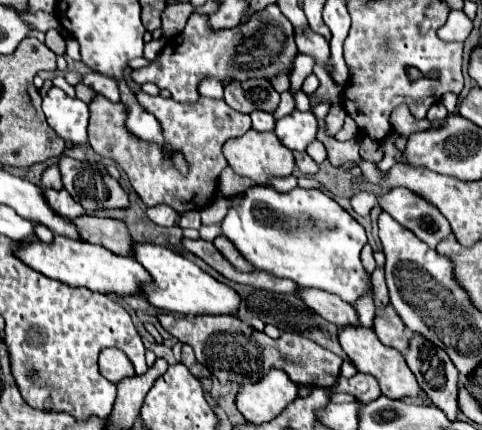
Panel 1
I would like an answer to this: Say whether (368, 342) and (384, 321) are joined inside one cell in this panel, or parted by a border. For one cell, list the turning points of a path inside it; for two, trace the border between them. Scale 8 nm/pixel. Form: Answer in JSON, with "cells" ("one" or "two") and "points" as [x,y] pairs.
{"cells":"two","points":[[372,328],[384,345],[393,347],[403,354]]}

